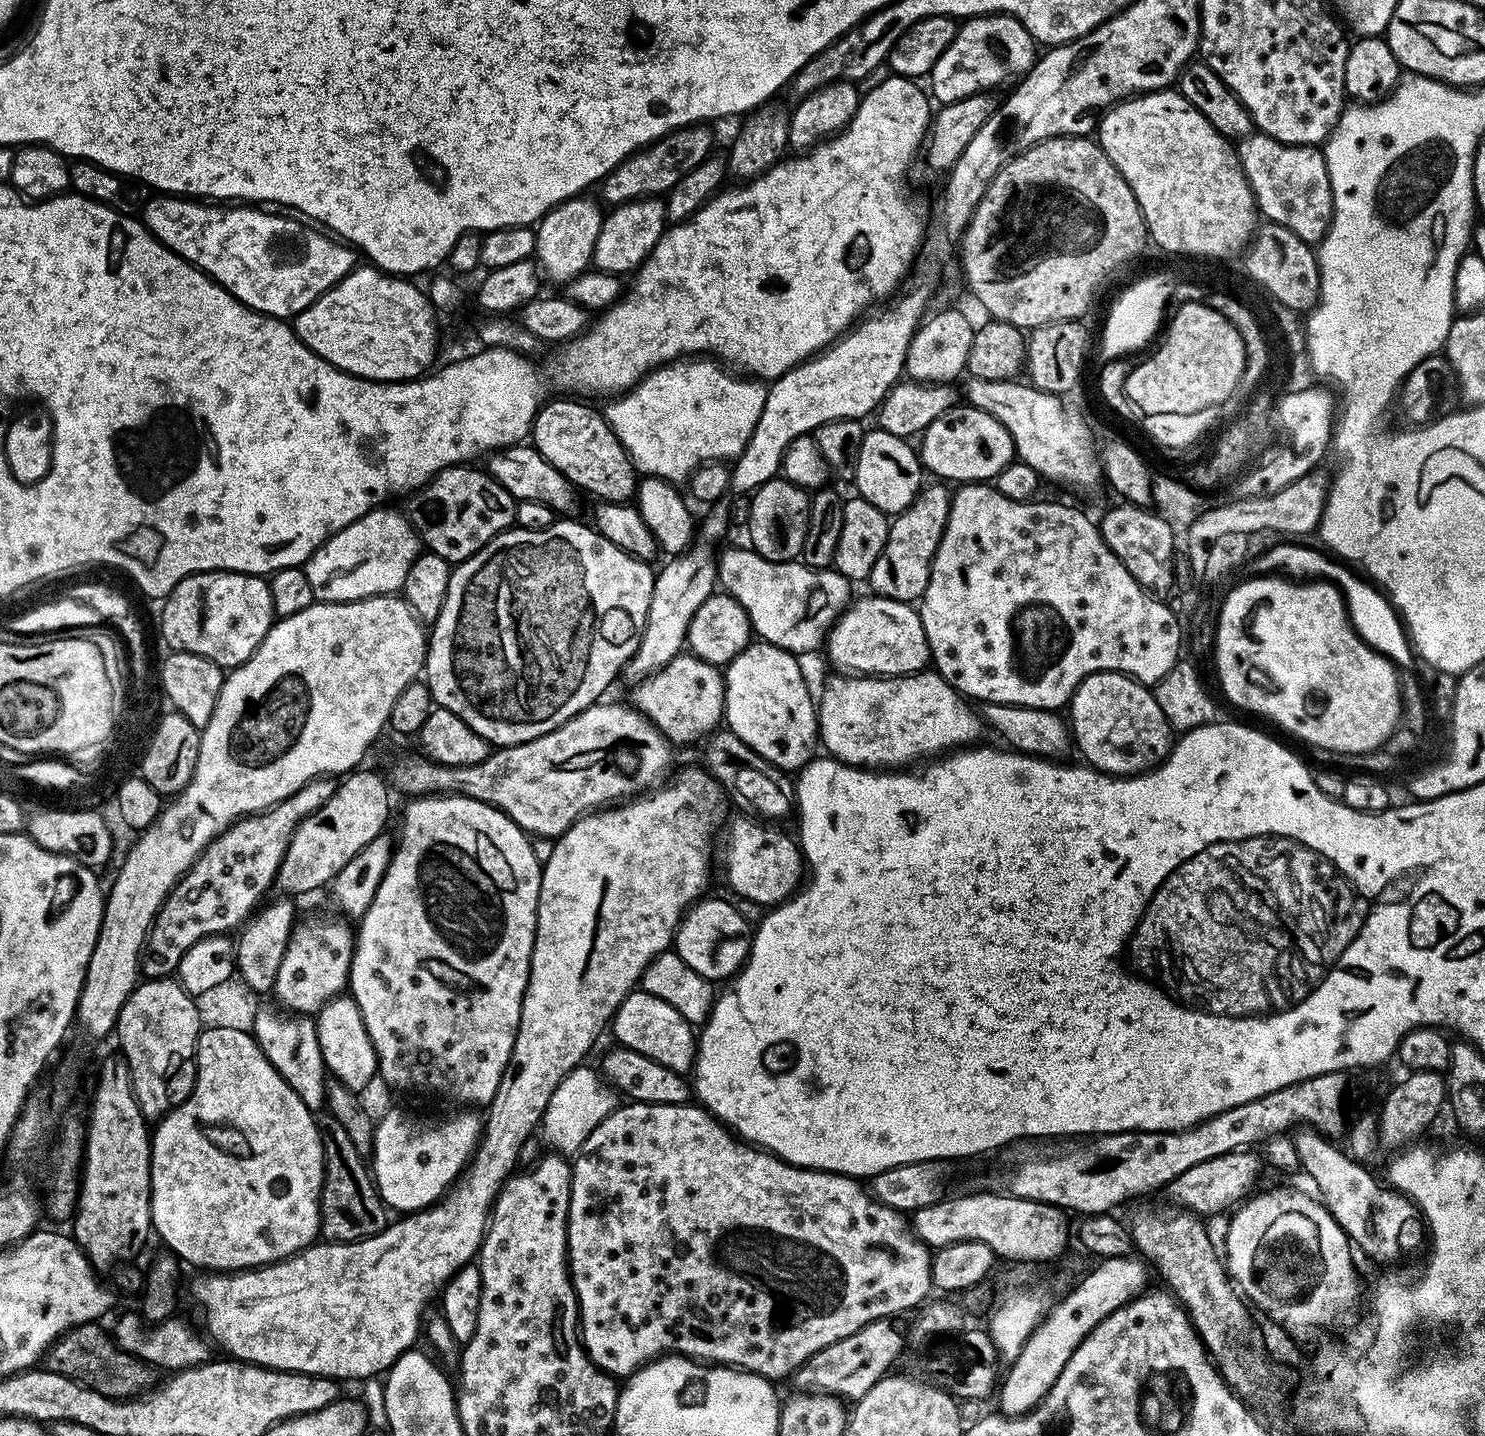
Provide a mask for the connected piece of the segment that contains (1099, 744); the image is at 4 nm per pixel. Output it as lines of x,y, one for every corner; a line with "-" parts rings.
1095,672
1076,688
1070,709
1070,736
1091,767
1110,776
1135,776
1150,772
1168,756
1174,730
1158,710
1155,695
1138,680
1120,672

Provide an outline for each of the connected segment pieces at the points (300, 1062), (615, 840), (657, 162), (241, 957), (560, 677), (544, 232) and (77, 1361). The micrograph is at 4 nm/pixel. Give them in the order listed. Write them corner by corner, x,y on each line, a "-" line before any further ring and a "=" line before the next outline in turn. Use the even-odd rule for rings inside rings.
261,1007
254,1018
251,1033
256,1038
256,1045
308,1108
323,1109
328,1099
330,1076
324,1067
315,1019
308,1014
285,1014
279,1007
271,1007
=
703,767
684,768
680,773
677,771
667,782
651,789
647,794
637,795
627,802
617,803
615,806
605,806
599,810
593,810
587,816
581,816
574,821
566,831
555,837
552,849
548,852
548,860
543,861
540,873
540,893
538,894
538,910
536,911
536,937
534,938
534,950
530,962
530,974
528,985
524,991
522,1002
522,1014
518,1022
518,1034
510,1054
510,1062
502,1074
502,1082
498,1082
498,1090
492,1101
486,1105
486,1112
482,1120
482,1135
476,1151
472,1153
472,1159
464,1169
459,1180
444,1193
443,1197
431,1204
429,1208
422,1208
418,1212
410,1212
401,1215
400,1220
393,1219
387,1228
383,1228
378,1234
374,1234
365,1240
355,1240
349,1244
335,1242
317,1242
298,1252
294,1256
287,1256
285,1260
279,1260
276,1264
265,1264
262,1268
246,1268
242,1272
213,1272
204,1274
196,1284
196,1300
204,1307
208,1315
208,1332
211,1343
221,1348
221,1353
227,1354
233,1360
240,1360
244,1364
257,1364
263,1368
273,1368
283,1372
301,1372
311,1376
331,1376
337,1382
344,1380
368,1380
371,1376
387,1373
389,1368
404,1352
413,1351
416,1339
421,1339
422,1325
429,1311
428,1303
432,1295
439,1293
448,1279
463,1268
465,1264
471,1264
477,1259
480,1244
484,1240
484,1234
488,1231
488,1222
492,1214
492,1205
496,1203
496,1196
503,1190
509,1176
517,1171
516,1159
528,1140
528,1135
541,1127
544,1111
550,1103
550,1096
558,1089
559,1083
571,1071
588,1060
588,1051
596,1044
600,1031
607,1029
612,1023
612,1015
618,1010
618,1006
639,985
640,976
646,970
649,962
658,954
669,951
676,939
676,927
685,912
705,895
708,883
712,880
712,860
714,864
714,848
712,843
717,843
726,821
729,819
728,800
724,788
=
708,126
679,128
670,132
653,144
640,148
626,157
618,167
602,181
603,203
608,206
625,204
628,200
640,200
643,196
663,197
681,178
686,178
694,166
698,166
707,156
713,155
712,132
=
292,898
278,899
282,900
276,900
273,904
265,903
239,929
240,937
237,935
234,940
234,968
238,976
244,979
243,987
252,994
271,993
275,989
278,970
281,968
282,958
286,954
286,946
292,937
293,928
298,923
295,904
297,901
=
560,518
546,530
526,530
513,526
508,531
498,534
482,550
478,550
470,558
455,565
450,578
450,586
446,590
446,602
442,602
442,614
430,626
428,636
428,656
424,660
423,675
426,677
428,689
432,691
432,699
439,707
458,714
483,740
492,746
509,744
525,744
534,738
561,728
570,718
574,718
591,704
597,703
600,696
623,673
628,659
638,650
638,642
642,638
642,630
646,622
646,614
650,610
650,594
654,590
656,572
653,565
646,560
639,560
626,550
614,546
595,527
579,524
576,518
=
588,194
571,196
557,208
551,208
535,225
534,259
547,279
549,276
554,283
564,286
578,273
589,271
594,246
598,242
598,234
602,230
602,222
605,217
605,213
600,212
601,205
597,204
588,197
=
96,1322
79,1324
60,1337
46,1353
47,1371
57,1372
79,1384
85,1384
87,1388
93,1388
111,1400
127,1400
151,1389
154,1384
153,1369
143,1360
137,1360
129,1352
117,1348
115,1340
105,1329
103,1332
100,1326

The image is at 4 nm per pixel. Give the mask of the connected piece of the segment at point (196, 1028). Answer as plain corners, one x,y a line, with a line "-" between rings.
173,977
150,978
128,996
116,1019
114,1034
128,1064
132,1088
146,1120
158,1120
169,1111
168,1082
176,1070
195,1055
202,1025
195,999

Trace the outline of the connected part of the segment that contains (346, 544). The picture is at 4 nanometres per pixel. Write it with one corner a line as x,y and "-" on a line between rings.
377,506
368,512
362,518
358,518
354,522
350,522
350,526
346,526
340,532
336,532
332,535
324,546
317,550
313,556
308,559
306,565
306,571
308,574
308,581
310,582
310,590
312,591
313,597
317,601
323,602
325,604
345,604
351,600
365,600
371,596
391,596
393,594
399,593
404,587
406,582
406,574
410,574
410,566
414,562
414,558
419,556
422,551
422,541
416,534
416,529
412,526
412,521
403,511
395,512
394,509
388,508
392,506

